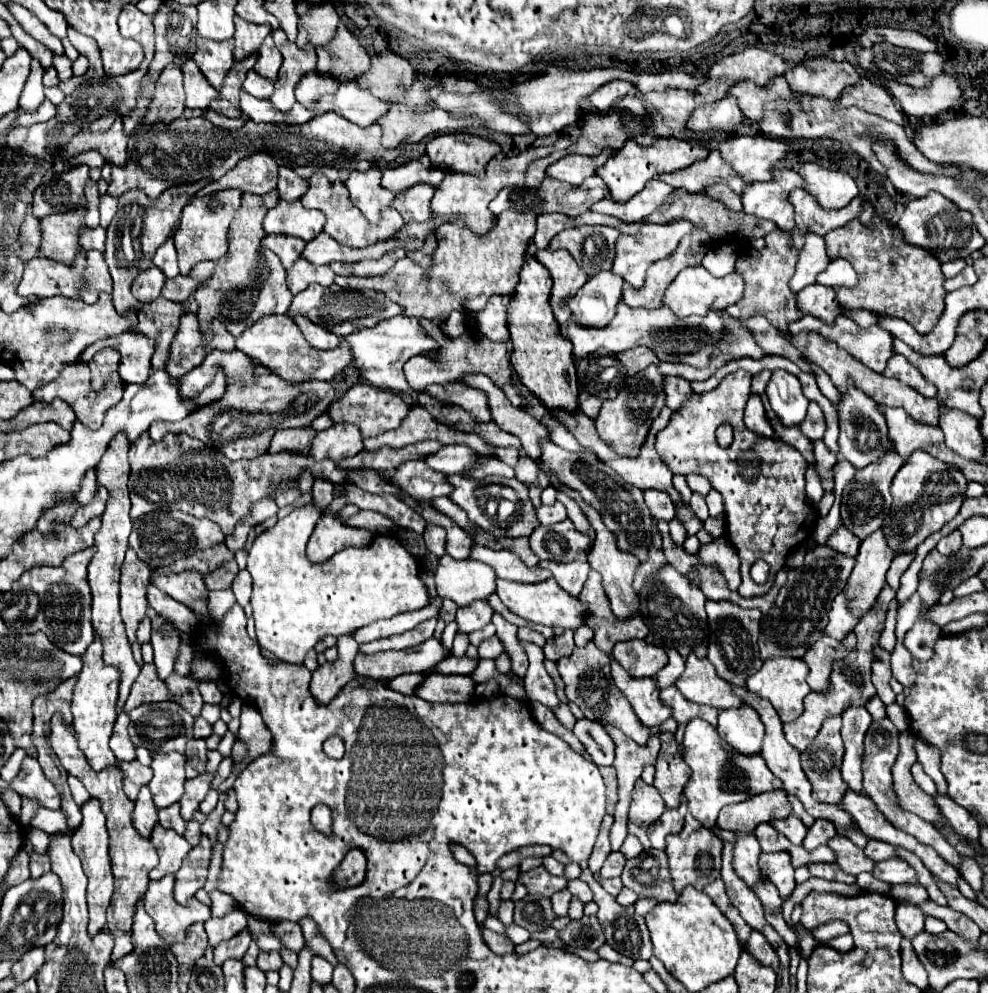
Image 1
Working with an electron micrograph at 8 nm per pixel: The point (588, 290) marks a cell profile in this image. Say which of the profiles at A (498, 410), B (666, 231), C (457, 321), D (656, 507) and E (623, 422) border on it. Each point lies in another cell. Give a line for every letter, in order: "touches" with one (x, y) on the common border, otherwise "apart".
A: apart
B: touches (618, 275)
C: apart
D: apart
E: apart

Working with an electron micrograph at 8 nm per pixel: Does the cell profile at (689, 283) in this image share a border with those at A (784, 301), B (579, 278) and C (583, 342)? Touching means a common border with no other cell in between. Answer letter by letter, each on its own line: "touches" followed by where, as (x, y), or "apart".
A: touches (743, 289)
B: apart
C: touches (675, 313)

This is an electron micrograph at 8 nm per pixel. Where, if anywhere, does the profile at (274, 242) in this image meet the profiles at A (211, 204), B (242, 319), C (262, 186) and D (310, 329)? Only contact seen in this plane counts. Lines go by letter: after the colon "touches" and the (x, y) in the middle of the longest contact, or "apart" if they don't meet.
A: apart
B: touches (273, 252)
C: apart
D: apart

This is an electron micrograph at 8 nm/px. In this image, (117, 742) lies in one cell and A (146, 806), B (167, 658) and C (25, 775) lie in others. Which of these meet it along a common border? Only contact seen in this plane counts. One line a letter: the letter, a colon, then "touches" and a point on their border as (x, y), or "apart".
A: apart
B: apart
C: apart

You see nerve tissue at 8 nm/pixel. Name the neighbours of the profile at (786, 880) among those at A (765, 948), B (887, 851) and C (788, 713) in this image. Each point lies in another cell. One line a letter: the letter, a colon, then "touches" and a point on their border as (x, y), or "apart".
A: apart
B: apart
C: apart

